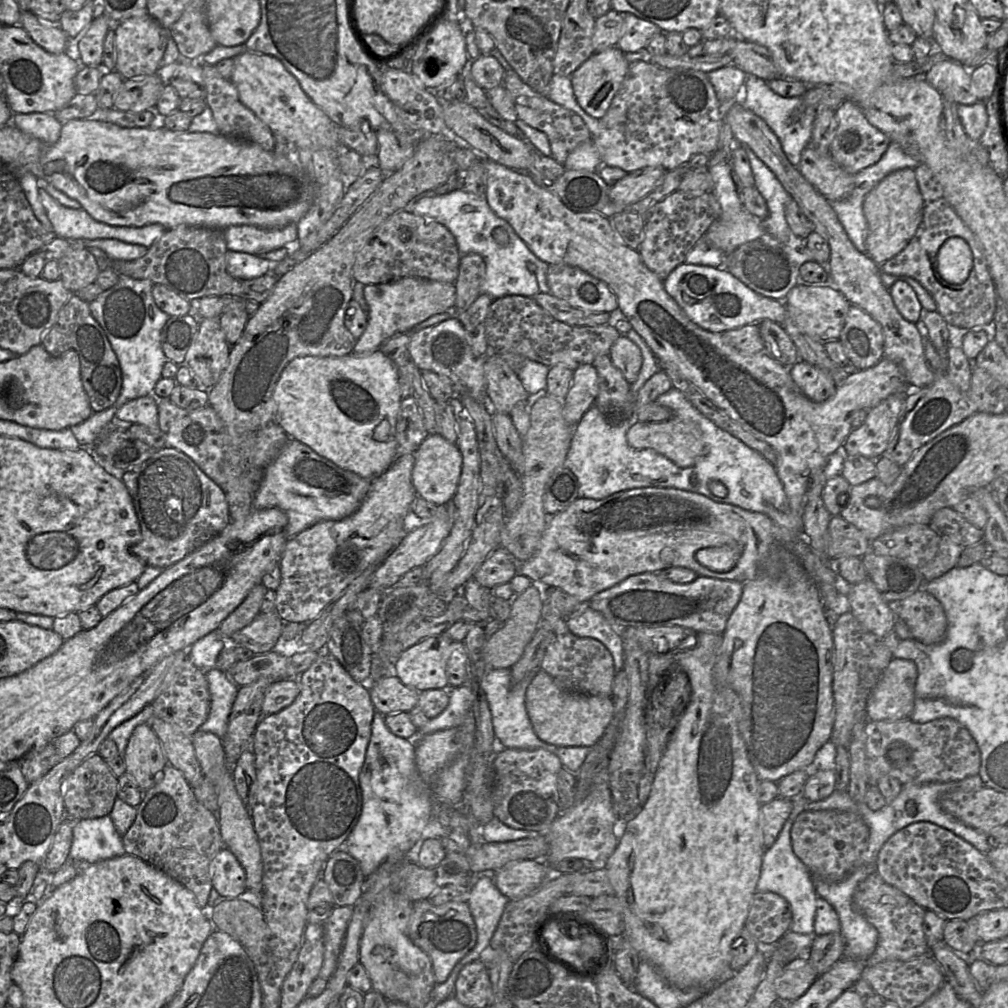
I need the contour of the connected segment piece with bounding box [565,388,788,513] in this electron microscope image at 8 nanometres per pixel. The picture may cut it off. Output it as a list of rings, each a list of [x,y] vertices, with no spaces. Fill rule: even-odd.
[[[676,388],[660,395],[656,402],[668,407],[672,417],[694,423],[702,433],[704,450],[696,463],[682,468],[653,449],[634,449],[627,442],[627,431],[636,417],[619,426],[608,424],[593,405],[574,426],[565,466],[578,481],[579,498],[600,500],[614,493],[634,488],[676,488],[704,495],[715,502],[731,504],[745,510],[764,513],[766,507],[787,511],[788,499],[775,467],[760,453],[751,449],[729,432],[719,428],[699,412]],[[711,481],[719,481],[727,489],[725,497],[715,496],[709,489]]]

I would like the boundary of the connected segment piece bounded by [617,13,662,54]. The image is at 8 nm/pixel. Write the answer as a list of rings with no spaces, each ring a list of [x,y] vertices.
[[[621,13],[624,21],[623,34],[620,37],[617,47],[625,53],[634,53],[643,50],[649,40],[661,29],[654,23],[643,20],[630,13]]]

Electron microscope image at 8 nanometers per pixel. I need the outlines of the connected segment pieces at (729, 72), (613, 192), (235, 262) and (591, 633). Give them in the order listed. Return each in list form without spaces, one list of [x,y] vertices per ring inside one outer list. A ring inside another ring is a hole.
[[[734,65],[720,67],[707,73],[720,103],[721,122],[729,109],[736,103],[736,95],[747,74]]]
[[[645,167],[627,173],[610,186],[609,197],[617,205],[630,205],[647,195],[665,173],[662,167]]]
[[[228,250],[225,255],[228,274],[241,280],[250,280],[271,272],[273,262],[262,257]]]
[[[583,604],[565,620],[569,631],[574,635],[596,639],[608,649],[613,658],[615,672],[623,668],[624,648],[620,630],[600,612]]]

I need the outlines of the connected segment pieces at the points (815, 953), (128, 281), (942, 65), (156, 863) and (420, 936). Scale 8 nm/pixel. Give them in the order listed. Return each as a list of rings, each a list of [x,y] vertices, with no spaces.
[[[840,932],[816,935],[807,955],[818,976],[831,969],[844,956],[844,941]]]
[[[120,276],[113,287],[89,302],[92,316],[104,330],[118,358],[122,372],[122,389],[111,407],[93,412],[85,421],[70,427],[80,447],[92,449],[98,434],[112,421],[118,409],[132,399],[153,394],[156,383],[162,377],[162,369],[168,359],[161,346],[161,330],[170,316],[156,305],[152,295],[154,285],[148,279]]]
[[[947,59],[937,63],[926,73],[926,81],[944,99],[955,104],[971,105],[978,102],[972,93],[970,70],[958,62]]]
[[[170,764],[163,769],[161,780],[144,792],[136,810],[135,821],[122,837],[126,854],[140,858],[178,881],[193,893],[201,909],[209,910],[207,902],[213,888],[210,864],[215,855],[224,848],[217,813],[210,812],[196,799],[191,785],[183,774]]]
[[[428,899],[413,903],[408,936],[429,956],[438,984],[447,980],[456,963],[474,948],[477,939],[476,925],[466,902],[450,901],[435,906]]]

